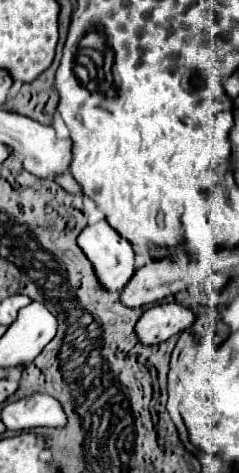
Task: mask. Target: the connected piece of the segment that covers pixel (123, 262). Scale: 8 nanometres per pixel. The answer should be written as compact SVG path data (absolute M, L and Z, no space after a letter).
M104 219L86 227L78 237L80 249L92 263L98 283L106 291L120 291L134 273L132 245L122 239Z

